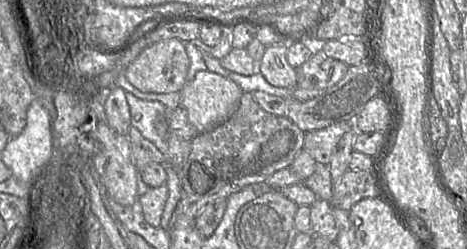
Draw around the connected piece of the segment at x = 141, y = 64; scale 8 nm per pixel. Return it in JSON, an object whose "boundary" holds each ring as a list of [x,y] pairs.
{"boundary":[[[177,38],[159,41],[146,47],[125,69],[125,77],[138,90],[145,93],[166,94],[180,92],[187,81],[190,59],[184,42]]]}

